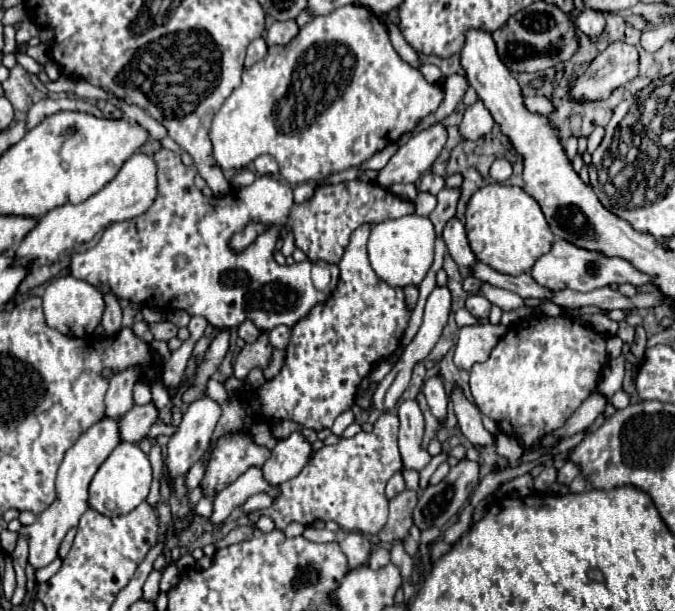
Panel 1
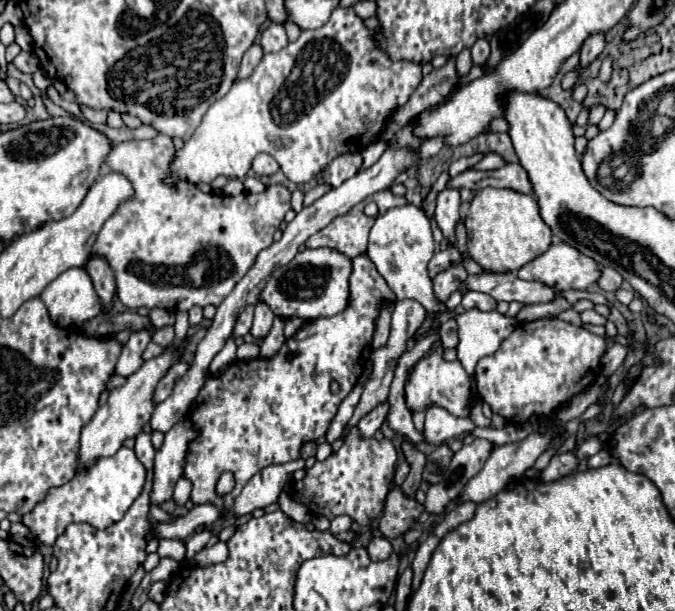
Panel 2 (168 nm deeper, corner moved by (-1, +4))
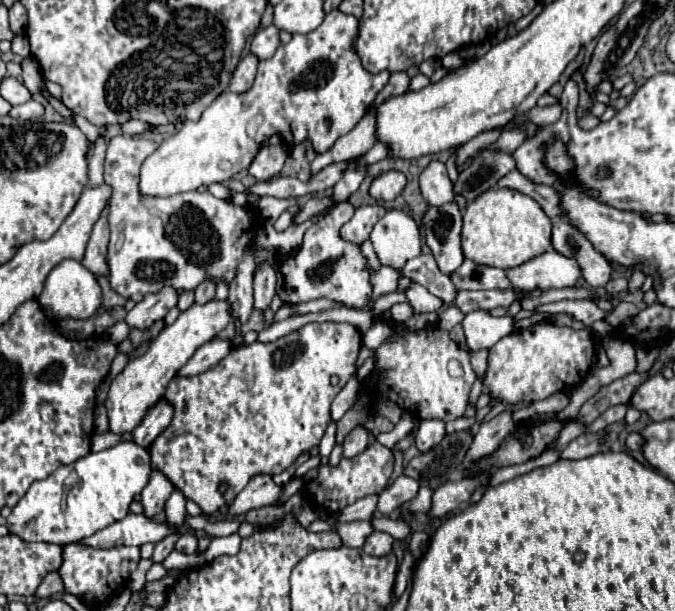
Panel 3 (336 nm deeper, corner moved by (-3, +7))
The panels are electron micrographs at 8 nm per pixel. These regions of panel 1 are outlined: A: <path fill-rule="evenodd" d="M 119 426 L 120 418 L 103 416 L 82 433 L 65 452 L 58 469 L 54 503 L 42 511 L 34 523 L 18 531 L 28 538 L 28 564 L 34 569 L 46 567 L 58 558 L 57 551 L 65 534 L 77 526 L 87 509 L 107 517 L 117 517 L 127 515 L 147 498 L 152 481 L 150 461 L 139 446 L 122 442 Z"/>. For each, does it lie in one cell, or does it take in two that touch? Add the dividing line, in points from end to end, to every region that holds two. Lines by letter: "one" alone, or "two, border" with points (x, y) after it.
A: two, border (121, 441), (98, 467), (88, 485), (87, 503), (89, 507)

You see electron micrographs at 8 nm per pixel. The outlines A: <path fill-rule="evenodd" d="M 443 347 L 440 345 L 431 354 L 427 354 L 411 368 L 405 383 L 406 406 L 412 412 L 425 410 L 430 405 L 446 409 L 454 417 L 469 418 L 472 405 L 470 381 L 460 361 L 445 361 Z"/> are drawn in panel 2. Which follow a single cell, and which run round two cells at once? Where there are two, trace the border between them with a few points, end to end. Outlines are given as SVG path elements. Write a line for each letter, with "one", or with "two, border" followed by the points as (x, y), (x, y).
A: one

